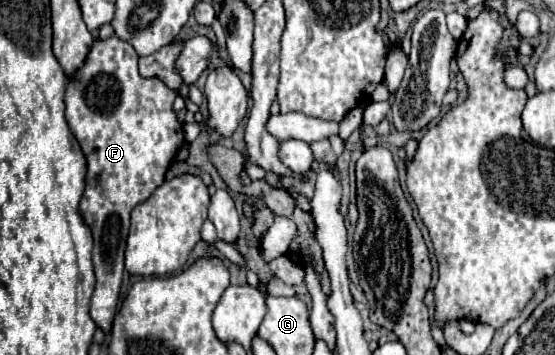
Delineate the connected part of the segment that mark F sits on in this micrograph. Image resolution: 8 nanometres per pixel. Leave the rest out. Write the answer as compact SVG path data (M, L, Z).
M112 35L108 41L94 41L86 63L74 73L74 77L68 81L66 87L66 121L70 125L72 135L80 143L84 155L86 155L86 189L80 199L80 215L84 223L90 227L94 237L94 251L92 251L92 263L94 263L94 275L96 275L96 287L90 301L90 317L104 333L110 333L122 275L124 275L124 249L126 249L126 237L130 227L130 211L144 203L152 191L162 185L164 175L174 161L176 151L184 143L184 131L182 123L178 123L176 113L172 109L176 93L168 89L160 79L144 79L138 75L138 55L126 41L120 41L116 35Z

